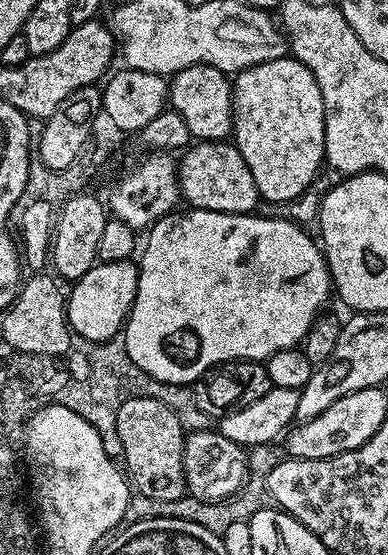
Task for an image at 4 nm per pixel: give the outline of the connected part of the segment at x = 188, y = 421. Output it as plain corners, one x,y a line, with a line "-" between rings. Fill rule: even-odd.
134,365
127,366
127,368
119,366
119,372
115,370
113,376
105,380
103,388
101,386
97,388
97,396
99,396
97,404
99,406
95,406
95,416
92,416
89,422
99,432
100,438
103,440
103,450
108,454
109,458
116,459
122,455
122,441
119,437
118,428
119,409
115,409
115,406
127,394
135,394
138,398
148,398
149,395
153,394
153,399
158,399
161,403
167,404
176,413
180,426
186,432
207,430
212,427
213,419
195,404
193,391
189,386
167,384
165,381
155,380
155,376
147,376
147,372
143,372
-
101,390
103,390
103,394
101,394

